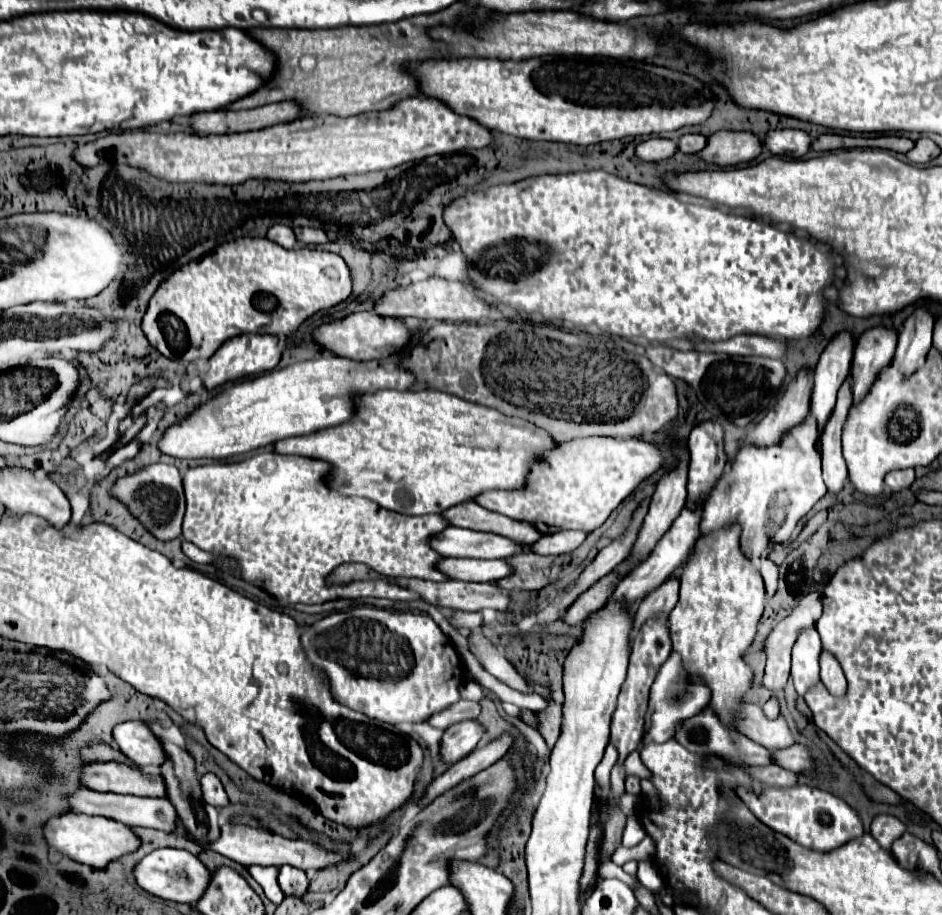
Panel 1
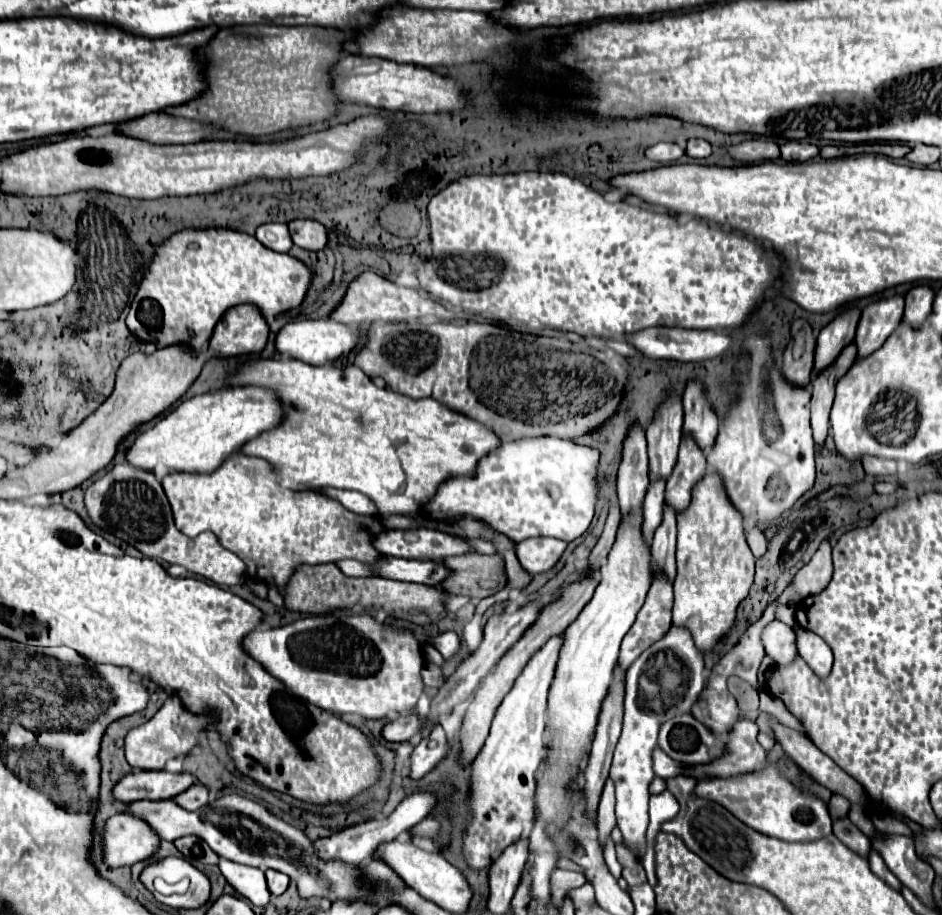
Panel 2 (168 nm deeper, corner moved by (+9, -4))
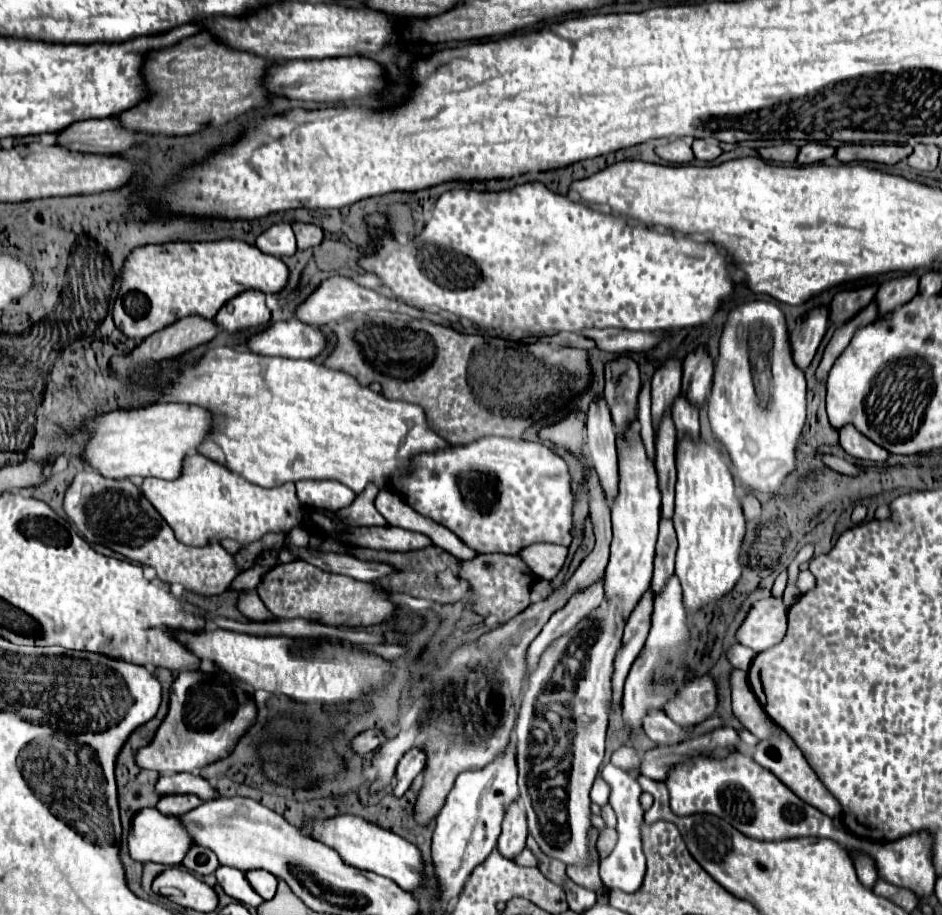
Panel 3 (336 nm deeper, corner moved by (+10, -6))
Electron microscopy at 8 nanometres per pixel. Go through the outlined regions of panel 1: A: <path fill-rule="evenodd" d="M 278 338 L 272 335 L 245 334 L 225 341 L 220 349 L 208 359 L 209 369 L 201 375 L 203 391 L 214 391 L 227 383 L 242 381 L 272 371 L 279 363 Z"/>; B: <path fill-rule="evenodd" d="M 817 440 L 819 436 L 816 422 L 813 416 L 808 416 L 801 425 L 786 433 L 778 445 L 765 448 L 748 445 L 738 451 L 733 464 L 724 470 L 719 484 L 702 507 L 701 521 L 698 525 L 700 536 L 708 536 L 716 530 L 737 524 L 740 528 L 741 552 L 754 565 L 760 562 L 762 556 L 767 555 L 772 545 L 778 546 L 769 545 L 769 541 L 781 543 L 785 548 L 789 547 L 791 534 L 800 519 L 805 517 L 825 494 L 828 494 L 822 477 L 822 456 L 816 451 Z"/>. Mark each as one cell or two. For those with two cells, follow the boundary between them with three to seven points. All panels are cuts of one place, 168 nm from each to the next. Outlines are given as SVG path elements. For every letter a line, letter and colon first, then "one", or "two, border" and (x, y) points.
A: one
B: one

